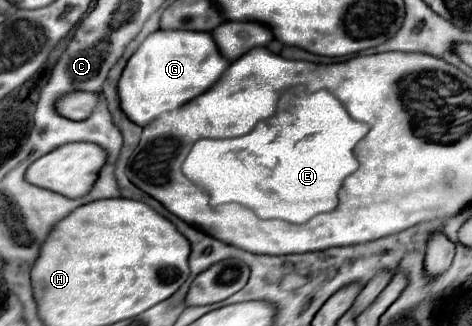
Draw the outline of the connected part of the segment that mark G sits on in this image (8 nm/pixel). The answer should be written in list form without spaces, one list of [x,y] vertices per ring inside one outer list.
[[[156,30],[130,56],[118,80],[120,108],[128,120],[146,126],[156,120],[156,116],[186,104],[200,96],[200,92],[206,92],[206,88],[222,76],[228,64],[230,62],[216,52],[216,44],[212,44],[212,36],[208,32]]]

